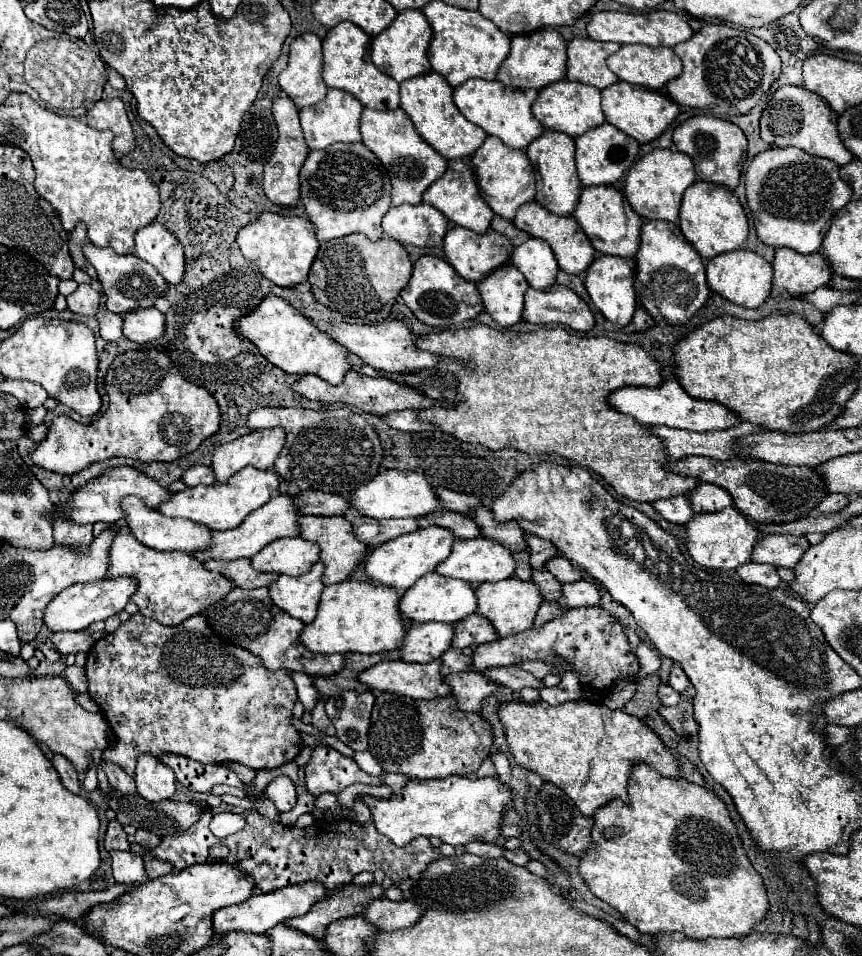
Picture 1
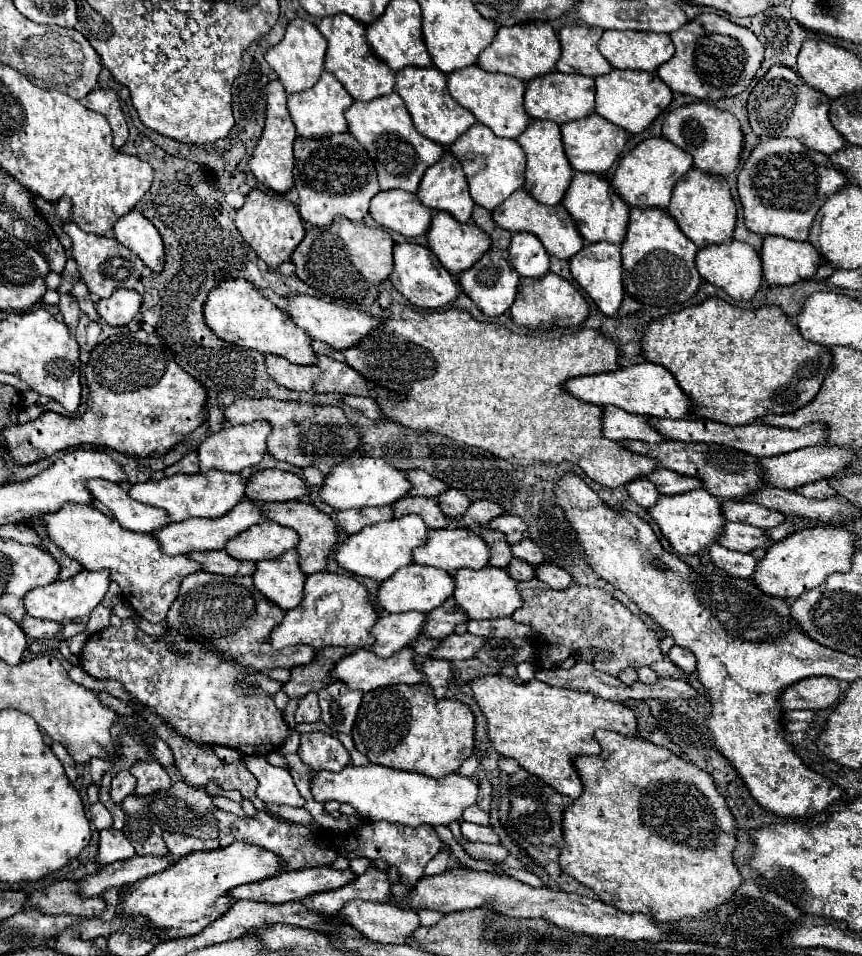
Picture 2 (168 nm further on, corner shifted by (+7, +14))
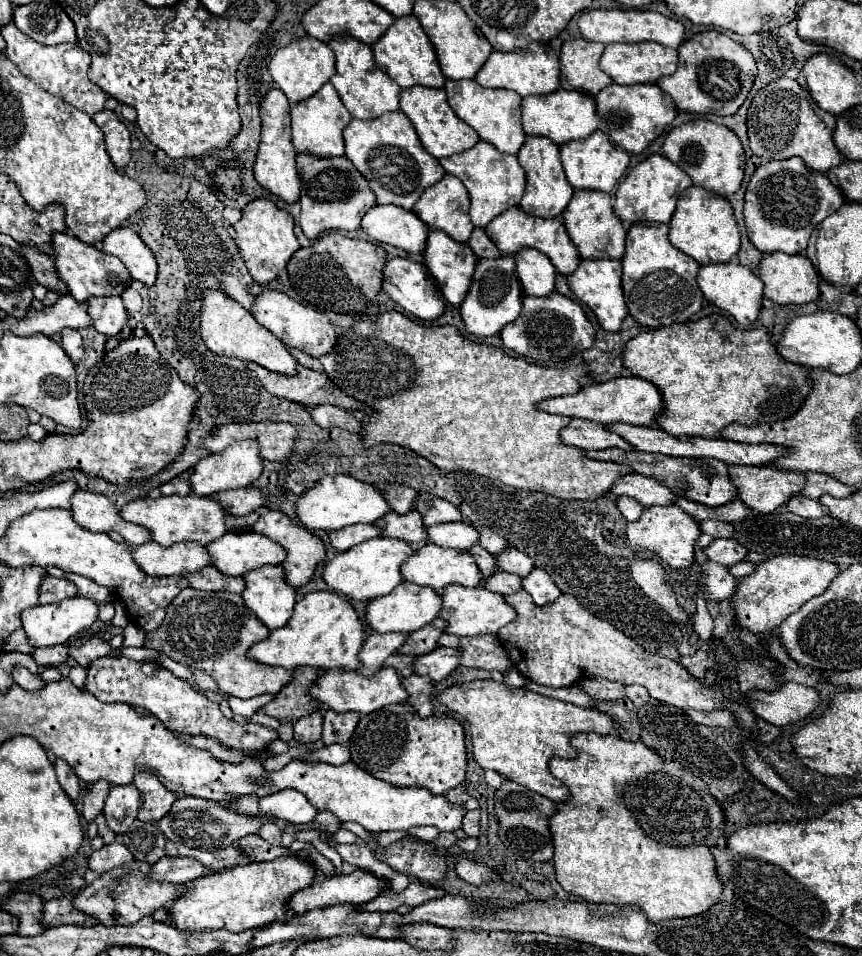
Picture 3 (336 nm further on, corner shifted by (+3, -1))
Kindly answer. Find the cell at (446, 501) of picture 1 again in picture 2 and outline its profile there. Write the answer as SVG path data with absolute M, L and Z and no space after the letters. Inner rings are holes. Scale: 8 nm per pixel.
M408 471L406 477L410 477L408 481L412 483L412 489L408 491L408 495L412 495L412 497L416 497L416 495L436 497L436 495L440 495L440 493L444 493L448 489L440 479L428 475L426 471Z

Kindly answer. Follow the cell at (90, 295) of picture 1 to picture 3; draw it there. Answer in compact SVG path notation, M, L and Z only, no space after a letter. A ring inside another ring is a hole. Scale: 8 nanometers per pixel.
M64 328L62 330L62 348L66 350L66 354L70 356L70 360L74 364L78 364L78 360L82 358L84 354L84 346L82 346L82 336L78 330L70 330L70 328Z

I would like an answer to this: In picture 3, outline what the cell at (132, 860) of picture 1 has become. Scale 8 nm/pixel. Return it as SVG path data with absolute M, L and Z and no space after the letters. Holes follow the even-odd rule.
M104 844L100 850L96 850L92 856L90 856L90 862L88 866L98 872L98 874L104 874L112 868L118 868L118 866L124 866L124 864L132 864L134 862L134 856L130 856L130 850L124 846L124 844Z

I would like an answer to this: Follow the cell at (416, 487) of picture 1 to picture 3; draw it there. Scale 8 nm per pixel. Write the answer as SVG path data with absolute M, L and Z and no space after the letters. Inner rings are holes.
M336 474L336 476L324 476L314 488L310 488L306 494L300 496L298 506L296 506L296 514L302 520L302 524L306 528L320 528L320 530L340 530L344 526L350 524L358 524L358 522L376 522L380 520L384 514L390 512L390 504L386 504L386 498L382 496L382 492L366 482L360 482L352 476L344 476L344 474Z

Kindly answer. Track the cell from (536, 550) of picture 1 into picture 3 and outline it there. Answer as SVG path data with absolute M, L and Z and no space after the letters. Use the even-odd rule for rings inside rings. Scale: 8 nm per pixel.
M480 528L480 546L486 548L488 552L492 552L492 554L498 554L498 552L502 552L504 548L508 548L510 544L508 544L508 540L504 540L502 536L498 536L494 530L490 530L490 528Z

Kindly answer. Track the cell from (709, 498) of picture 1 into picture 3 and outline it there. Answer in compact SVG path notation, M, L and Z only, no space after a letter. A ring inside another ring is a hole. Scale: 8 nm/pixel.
M642 474L622 476L622 480L616 480L612 492L616 496L630 496L644 506L670 506L678 498L662 482L648 478L648 476L642 476Z

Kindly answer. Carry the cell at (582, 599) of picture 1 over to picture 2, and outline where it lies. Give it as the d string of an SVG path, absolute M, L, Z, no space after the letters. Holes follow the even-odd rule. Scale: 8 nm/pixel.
M542 563L536 567L536 579L540 579L542 583L550 585L552 589L566 589L572 583L570 573L566 573L564 569L552 565L552 563Z

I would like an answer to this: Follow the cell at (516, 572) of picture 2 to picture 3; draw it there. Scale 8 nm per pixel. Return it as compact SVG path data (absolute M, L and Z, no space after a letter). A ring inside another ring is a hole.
M498 570L494 576L490 576L486 580L486 588L506 596L506 594L514 594L514 592L522 590L522 584L520 584L520 576L514 576L514 574Z

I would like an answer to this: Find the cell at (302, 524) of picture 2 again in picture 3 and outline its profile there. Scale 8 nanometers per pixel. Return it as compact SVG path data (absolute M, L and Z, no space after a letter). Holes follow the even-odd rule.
M264 510L260 514L260 518L258 518L258 522L254 524L254 532L260 532L260 534L268 536L270 540L274 540L274 542L278 542L278 544L282 544L286 548L288 558L282 564L282 568L284 568L284 574L286 574L286 582L290 586L294 586L294 588L306 586L312 580L312 576L316 572L316 566L326 558L326 546L324 546L324 542L318 536L314 536L312 532L308 532L304 526L292 522L284 512Z

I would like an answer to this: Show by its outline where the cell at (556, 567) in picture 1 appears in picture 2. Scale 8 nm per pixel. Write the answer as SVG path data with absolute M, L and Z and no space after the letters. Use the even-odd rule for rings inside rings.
M522 539L520 543L510 545L510 551L516 559L522 559L534 567L546 561L546 557L542 557L542 551L538 549L538 545L534 545L534 541L530 541L530 539Z

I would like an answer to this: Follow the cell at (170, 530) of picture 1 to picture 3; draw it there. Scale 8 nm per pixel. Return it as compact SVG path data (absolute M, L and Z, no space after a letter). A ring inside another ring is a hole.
M78 490L72 496L72 514L78 524L94 532L118 532L128 544L146 544L150 542L150 532L140 524L132 524L120 518L118 508L104 496L86 490Z

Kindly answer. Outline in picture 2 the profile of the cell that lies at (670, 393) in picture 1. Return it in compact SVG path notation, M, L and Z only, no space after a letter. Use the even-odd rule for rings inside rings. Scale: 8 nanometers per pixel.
M638 363L638 365L630 365L630 367L620 367L620 369L608 371L608 373L574 377L574 379L568 379L566 385L562 385L562 389L580 401L594 403L594 405L616 405L616 407L620 407L628 413L636 413L636 415L672 417L672 419L692 417L688 397L678 387L672 373L656 363Z

